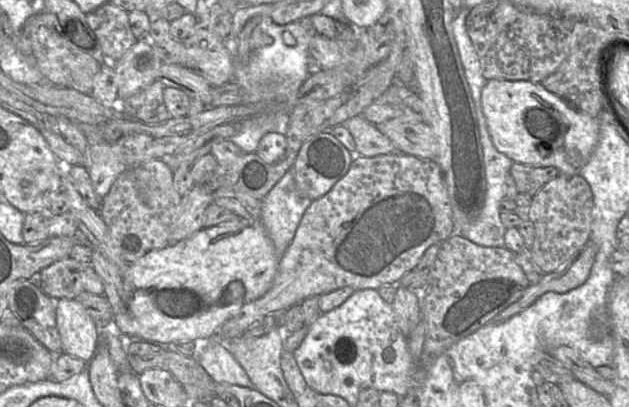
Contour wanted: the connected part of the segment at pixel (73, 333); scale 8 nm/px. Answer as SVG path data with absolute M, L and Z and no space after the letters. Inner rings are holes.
M76 300L56 301L56 324L66 354L89 363L99 349L97 327L81 303Z

